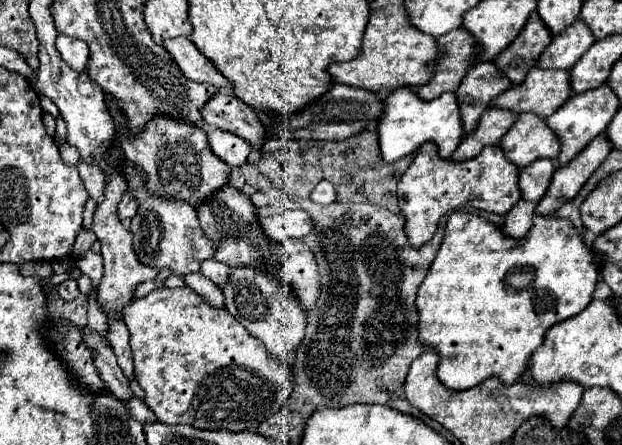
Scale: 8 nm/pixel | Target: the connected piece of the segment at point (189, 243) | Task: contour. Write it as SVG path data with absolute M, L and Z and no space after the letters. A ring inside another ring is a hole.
M132 163L128 165L132 171L132 187L128 187L128 191L132 191L136 199L140 199L140 211L132 219L132 227L130 227L130 233L134 237L134 251L140 263L154 269L168 267L178 277L184 277L188 273L198 273L200 263L212 259L216 247L204 235L196 217L196 209L188 207L186 203L164 203L164 199L152 199L152 195L144 191L144 181L140 179L140 173L136 173L136 167L132 167Z

